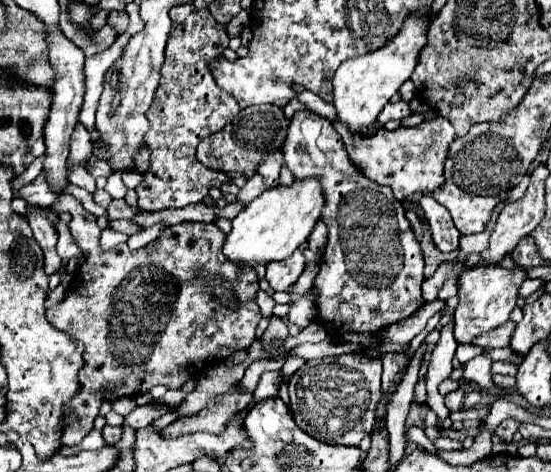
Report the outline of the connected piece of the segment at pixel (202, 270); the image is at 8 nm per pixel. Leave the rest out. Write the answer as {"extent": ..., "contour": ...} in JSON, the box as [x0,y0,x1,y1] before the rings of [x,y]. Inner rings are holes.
{"extent":[47,194,261,446],"contour":[[[65,194],[65,196],[57,196],[57,200],[55,200],[55,204],[53,204],[53,210],[59,214],[61,210],[63,212],[71,212],[71,216],[73,216],[73,220],[69,222],[69,232],[71,232],[71,236],[75,238],[75,242],[77,242],[77,246],[83,250],[83,264],[79,266],[79,270],[77,270],[77,274],[75,274],[75,278],[77,278],[77,286],[75,288],[69,288],[67,290],[67,294],[65,294],[65,298],[59,302],[59,304],[55,304],[55,306],[51,306],[49,310],[47,310],[47,320],[55,326],[55,328],[59,328],[59,330],[63,330],[63,332],[67,332],[71,338],[75,338],[75,340],[79,340],[79,342],[83,342],[83,346],[85,346],[85,352],[83,352],[83,360],[85,360],[85,366],[81,368],[81,392],[71,400],[71,404],[69,404],[69,418],[67,418],[67,424],[65,424],[65,432],[63,432],[63,436],[61,436],[61,442],[63,442],[63,446],[75,446],[75,444],[79,444],[91,430],[93,430],[93,420],[97,418],[97,414],[99,414],[99,408],[101,408],[101,404],[103,402],[113,402],[115,398],[123,398],[123,396],[135,396],[135,394],[143,394],[143,392],[149,392],[151,388],[155,388],[155,386],[159,386],[159,384],[163,384],[163,386],[167,386],[167,388],[171,388],[171,390],[179,390],[189,378],[193,378],[193,376],[197,376],[209,362],[215,362],[215,360],[227,360],[233,352],[239,352],[239,350],[247,350],[251,344],[253,344],[253,340],[255,340],[255,328],[257,328],[257,324],[259,324],[259,320],[261,320],[261,312],[259,312],[259,306],[257,306],[257,302],[255,302],[255,294],[257,294],[257,290],[259,290],[259,278],[257,278],[257,274],[255,274],[255,270],[253,268],[249,268],[249,272],[237,272],[237,268],[233,268],[233,264],[229,264],[229,260],[225,260],[225,254],[221,252],[221,244],[225,244],[225,234],[215,226],[215,224],[203,224],[203,222],[181,222],[181,224],[175,224],[175,226],[169,226],[169,228],[165,228],[163,232],[161,232],[161,236],[157,238],[159,240],[159,246],[155,248],[155,250],[129,250],[127,248],[127,244],[119,244],[119,246],[115,246],[113,250],[105,250],[103,252],[103,248],[99,246],[99,232],[97,232],[97,224],[95,224],[95,220],[93,220],[93,214],[89,214],[83,206],[81,206],[81,202],[77,200],[77,198],[73,198],[71,194]],[[213,274],[225,274],[225,278],[233,284],[233,288],[235,288],[235,292],[237,292],[237,296],[239,296],[239,300],[241,300],[241,306],[239,306],[239,310],[227,310],[227,308],[223,308],[223,306],[219,306],[219,300],[215,300],[203,286],[205,286],[205,282],[213,276]]]}

